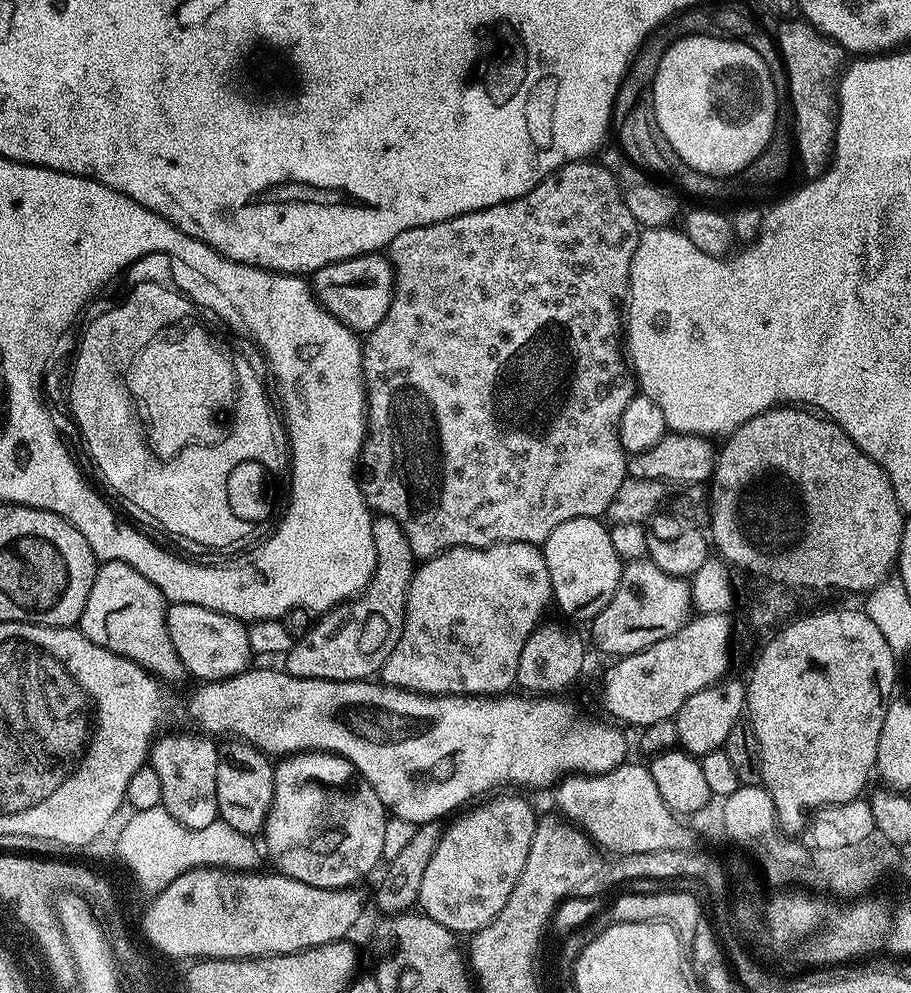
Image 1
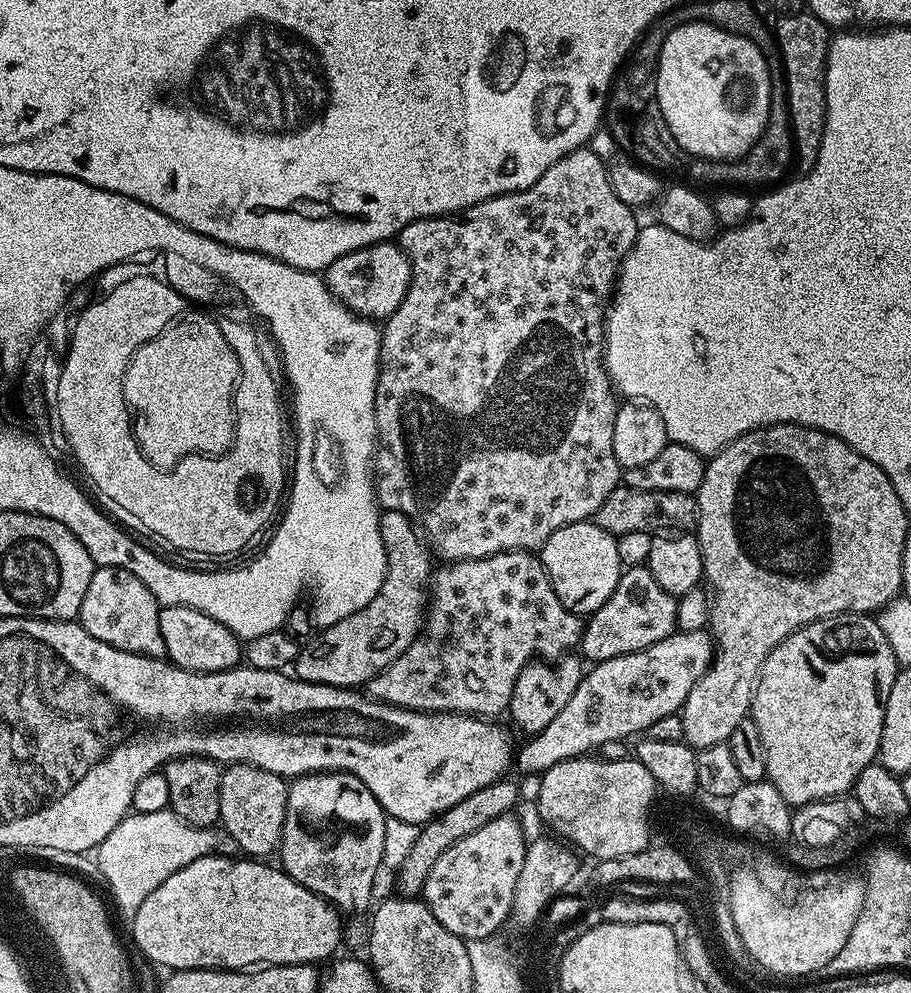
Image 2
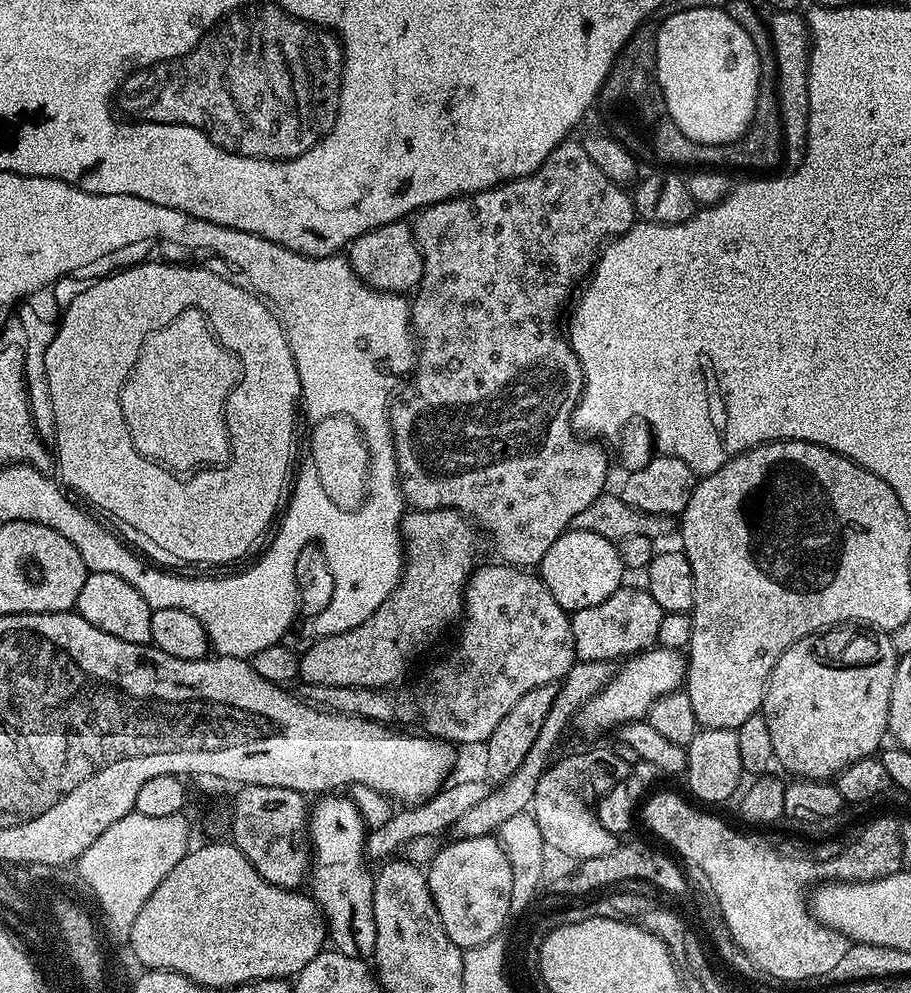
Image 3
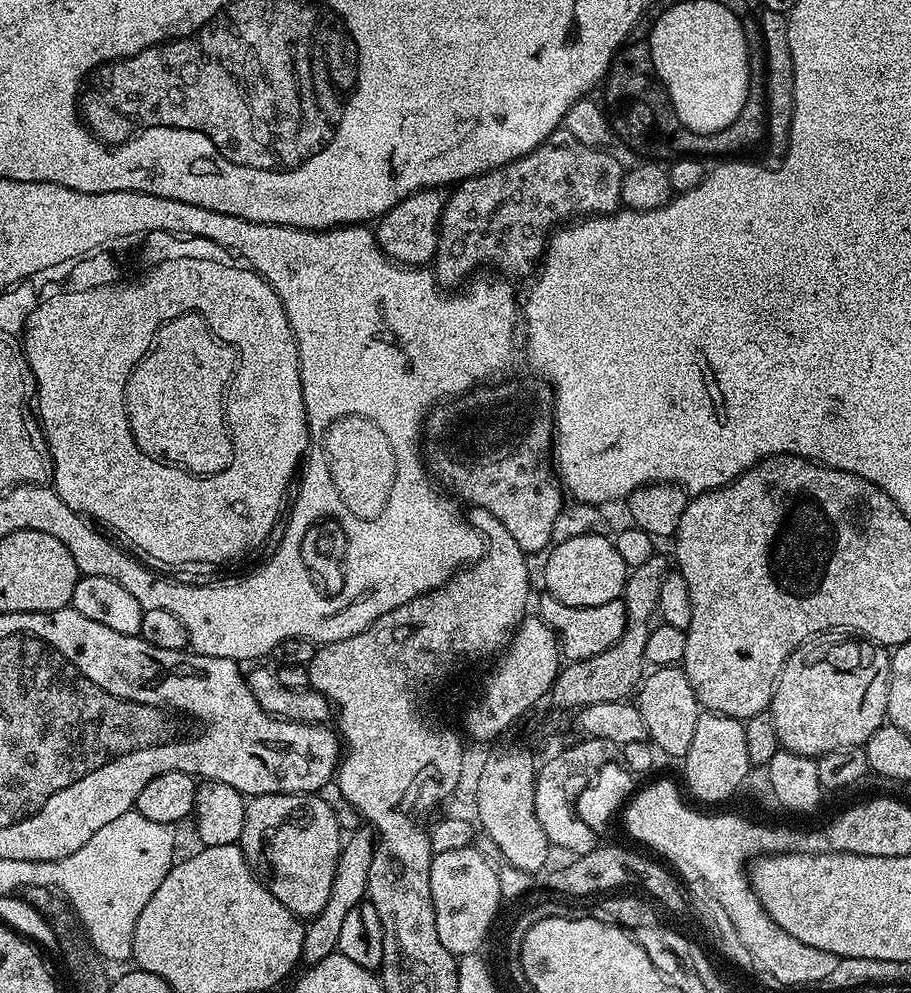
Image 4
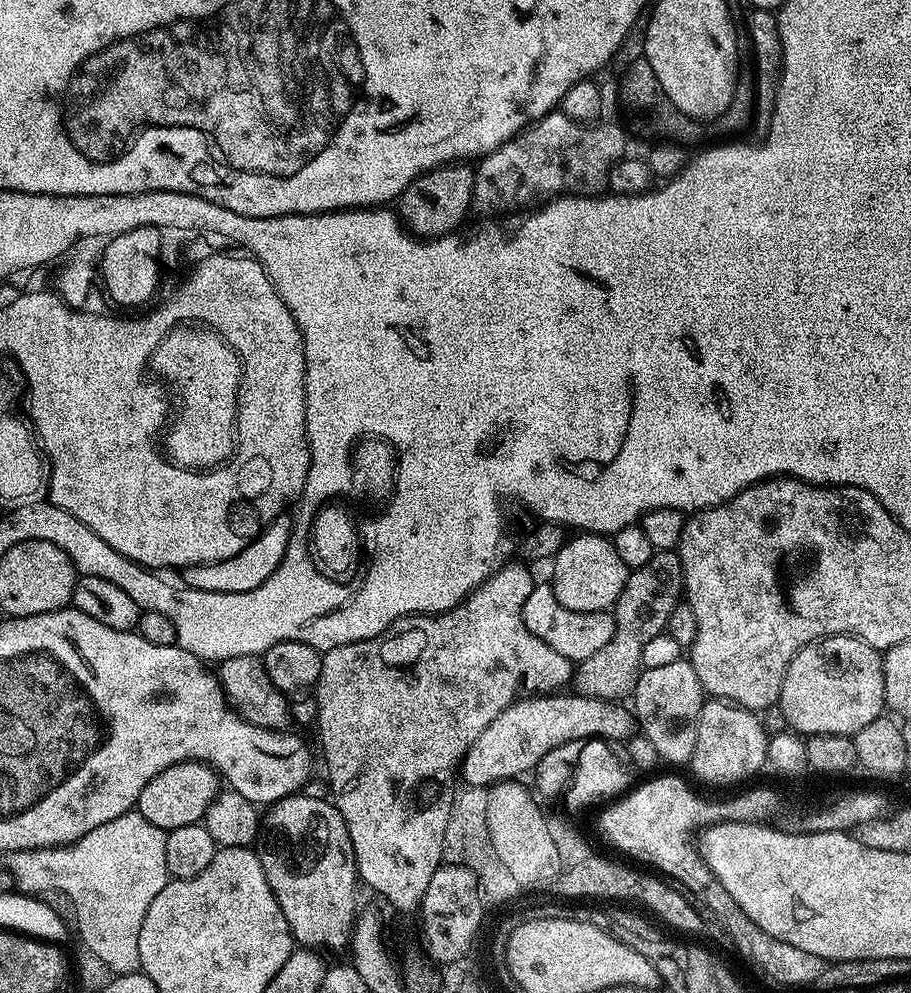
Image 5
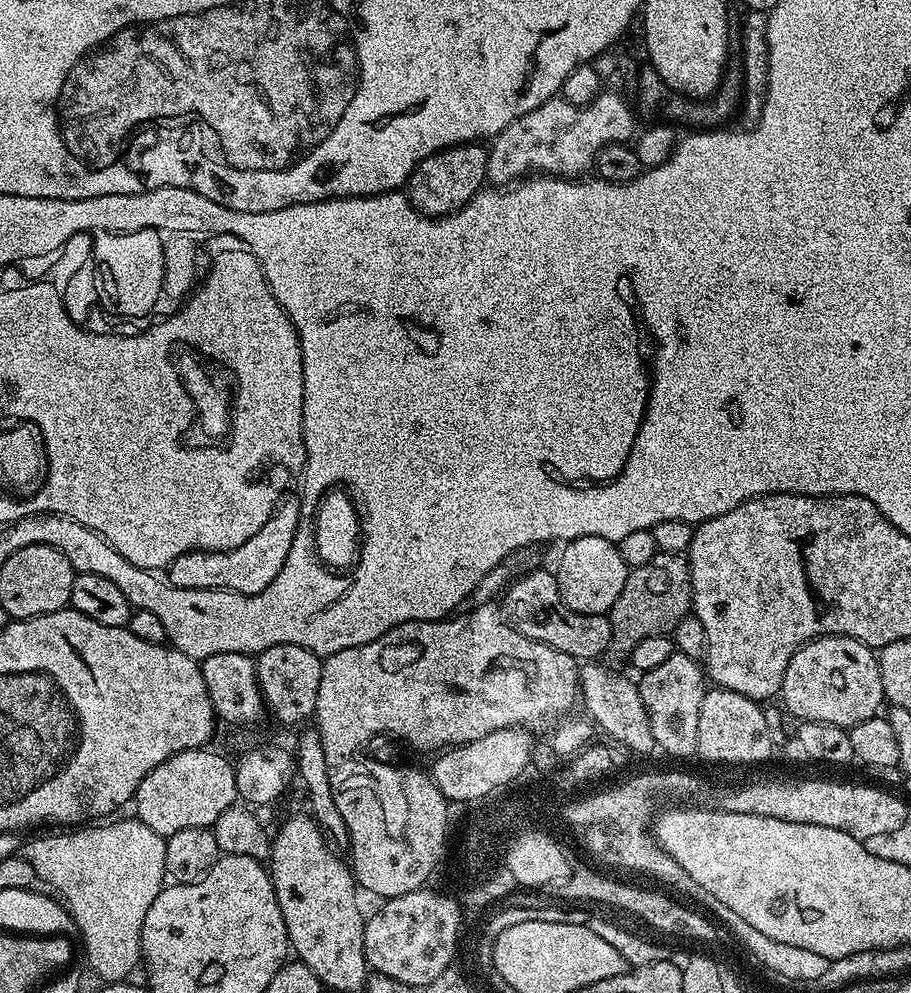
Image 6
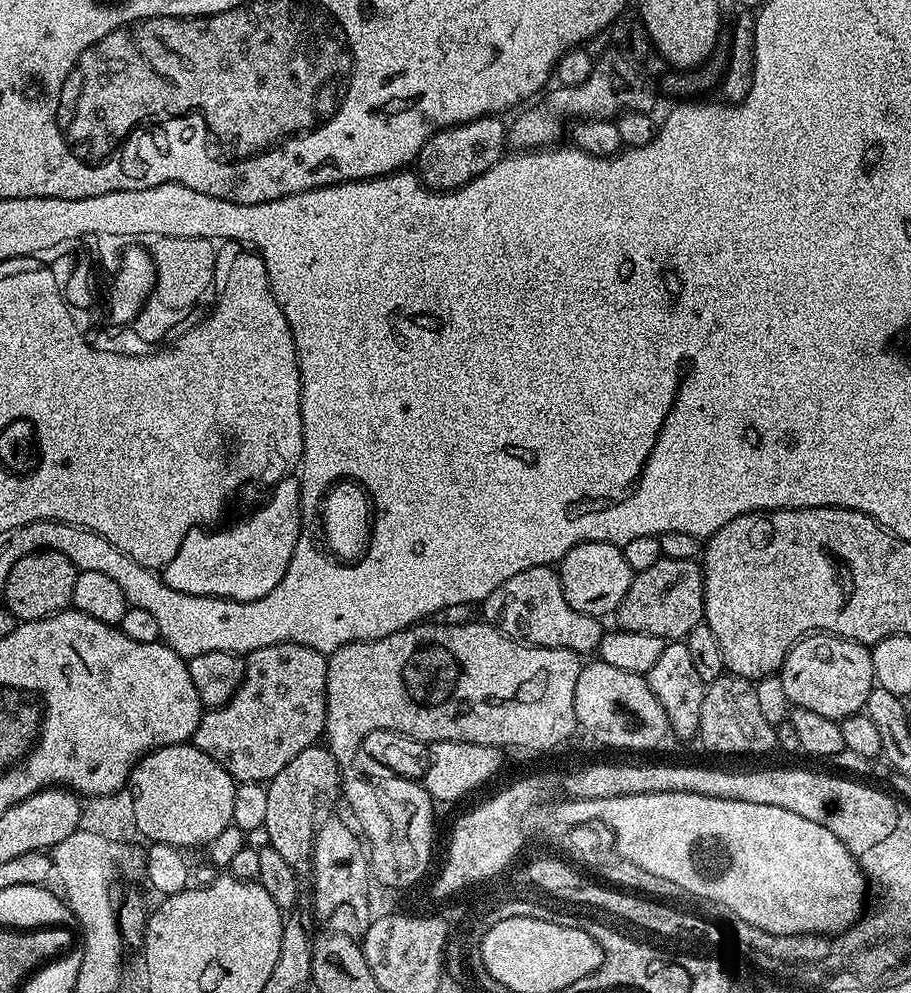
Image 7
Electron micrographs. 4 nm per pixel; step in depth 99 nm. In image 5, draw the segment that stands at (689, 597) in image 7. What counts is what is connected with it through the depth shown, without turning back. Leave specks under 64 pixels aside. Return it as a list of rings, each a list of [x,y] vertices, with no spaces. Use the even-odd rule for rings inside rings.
[[[653,551],[646,566],[638,566],[629,571],[626,586],[618,594],[614,605],[616,629],[614,638],[590,658],[575,665],[570,684],[579,695],[593,696],[595,700],[623,701],[631,697],[642,671],[642,650],[650,638],[665,631],[674,606],[681,599],[684,590],[684,571],[679,551]]]

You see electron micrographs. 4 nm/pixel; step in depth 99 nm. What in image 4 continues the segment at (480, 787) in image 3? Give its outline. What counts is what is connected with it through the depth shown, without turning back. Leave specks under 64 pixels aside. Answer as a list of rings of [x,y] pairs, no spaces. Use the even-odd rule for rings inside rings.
[[[360,826],[353,831],[343,843],[339,856],[339,862],[335,868],[334,882],[331,884],[330,896],[326,906],[305,927],[303,938],[303,954],[301,959],[305,965],[317,964],[322,958],[328,957],[339,947],[342,923],[354,906],[360,904],[368,890],[368,879],[370,878],[370,862],[374,858],[377,841],[371,827]]]

